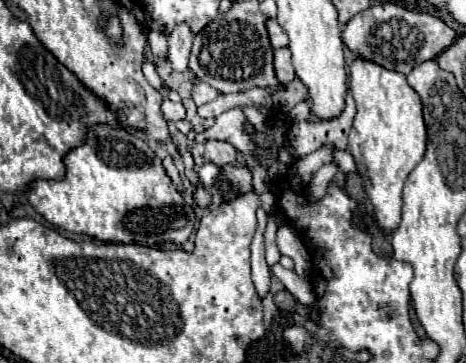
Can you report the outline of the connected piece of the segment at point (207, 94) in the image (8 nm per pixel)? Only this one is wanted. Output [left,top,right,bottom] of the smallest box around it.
[191,83,219,105]

